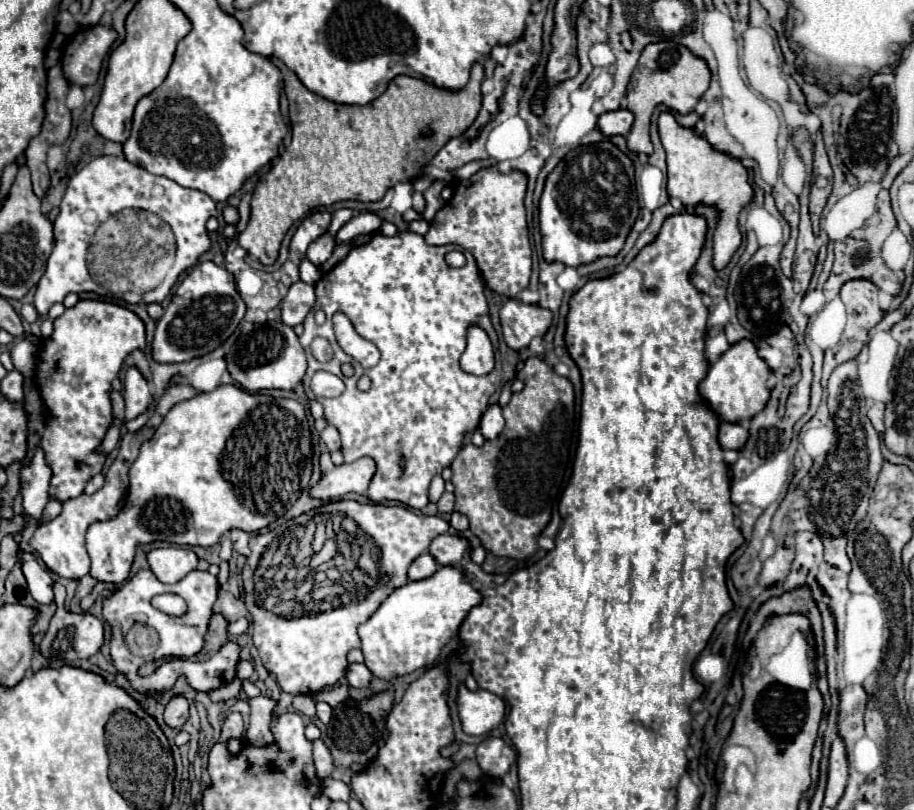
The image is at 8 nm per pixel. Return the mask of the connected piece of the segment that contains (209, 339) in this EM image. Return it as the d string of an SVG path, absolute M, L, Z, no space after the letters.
M199 262L181 280L171 298L171 304L165 308L161 320L157 320L157 330L151 342L151 356L161 364L187 362L205 356L219 348L235 332L243 316L245 302L237 292L233 274L213 262Z

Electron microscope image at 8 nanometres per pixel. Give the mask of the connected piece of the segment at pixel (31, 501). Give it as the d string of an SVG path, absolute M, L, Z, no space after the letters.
M39 446L27 466L19 470L21 476L21 500L23 508L31 514L31 518L41 526L45 522L43 510L49 502L49 480L51 480L51 468L45 462L45 452Z

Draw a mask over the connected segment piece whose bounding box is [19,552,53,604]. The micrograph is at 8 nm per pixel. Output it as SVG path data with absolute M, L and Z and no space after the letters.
M19 552L19 558L23 562L23 574L29 584L29 592L39 604L51 604L53 602L53 580L45 568L41 568L35 562L33 554Z

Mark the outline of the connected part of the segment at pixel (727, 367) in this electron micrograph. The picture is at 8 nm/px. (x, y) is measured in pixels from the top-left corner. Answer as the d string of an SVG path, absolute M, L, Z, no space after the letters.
M741 340L733 344L707 372L705 380L699 386L699 394L707 400L713 414L719 416L723 422L739 424L751 420L757 412L763 410L765 402L769 400L769 390L765 386L771 370L759 358L757 348L749 340Z

